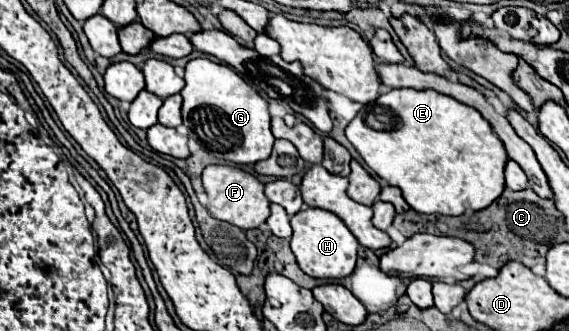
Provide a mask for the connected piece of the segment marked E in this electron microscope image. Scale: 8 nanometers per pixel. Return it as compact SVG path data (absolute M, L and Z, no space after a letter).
M395 88L379 94L373 102L365 104L353 122L345 128L347 140L361 154L365 164L381 176L385 182L401 188L407 204L421 214L447 214L459 216L467 210L487 208L495 198L501 196L505 184L511 190L527 188L527 178L515 160L507 162L505 146L493 134L493 128L485 118L471 106L457 102L437 90L413 90Z

